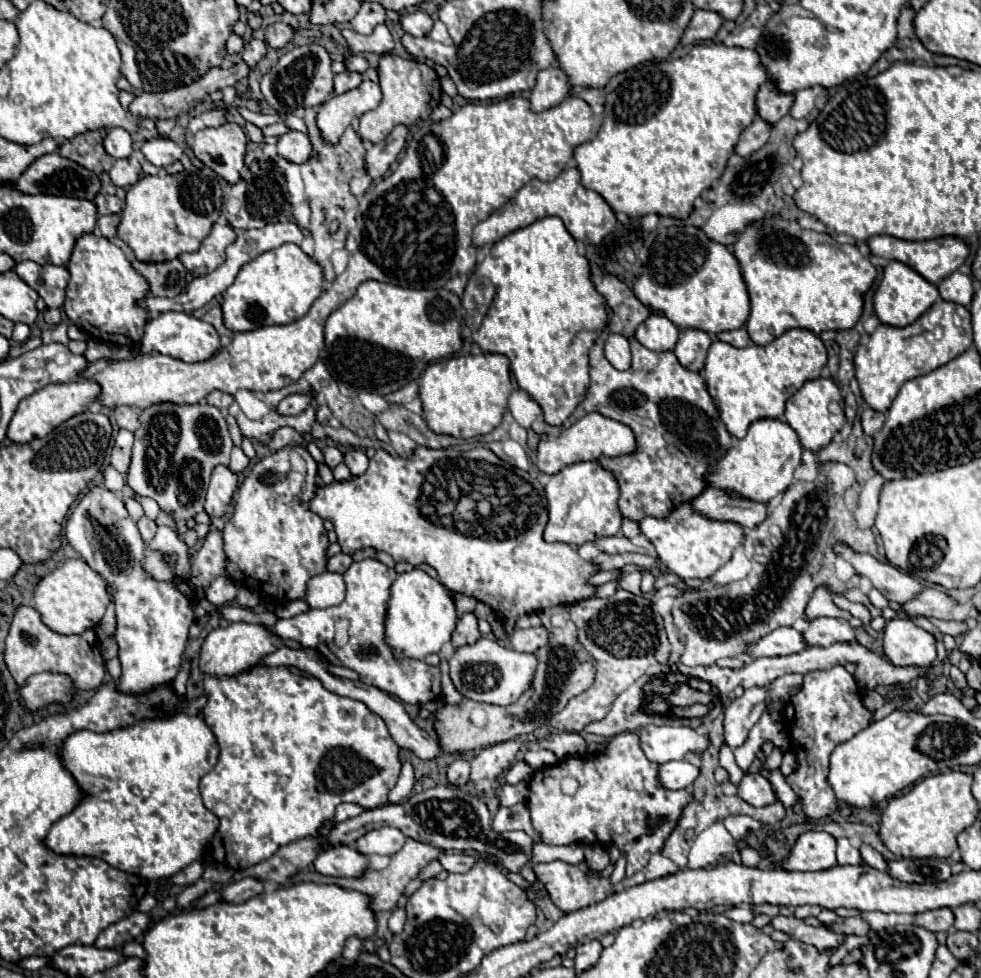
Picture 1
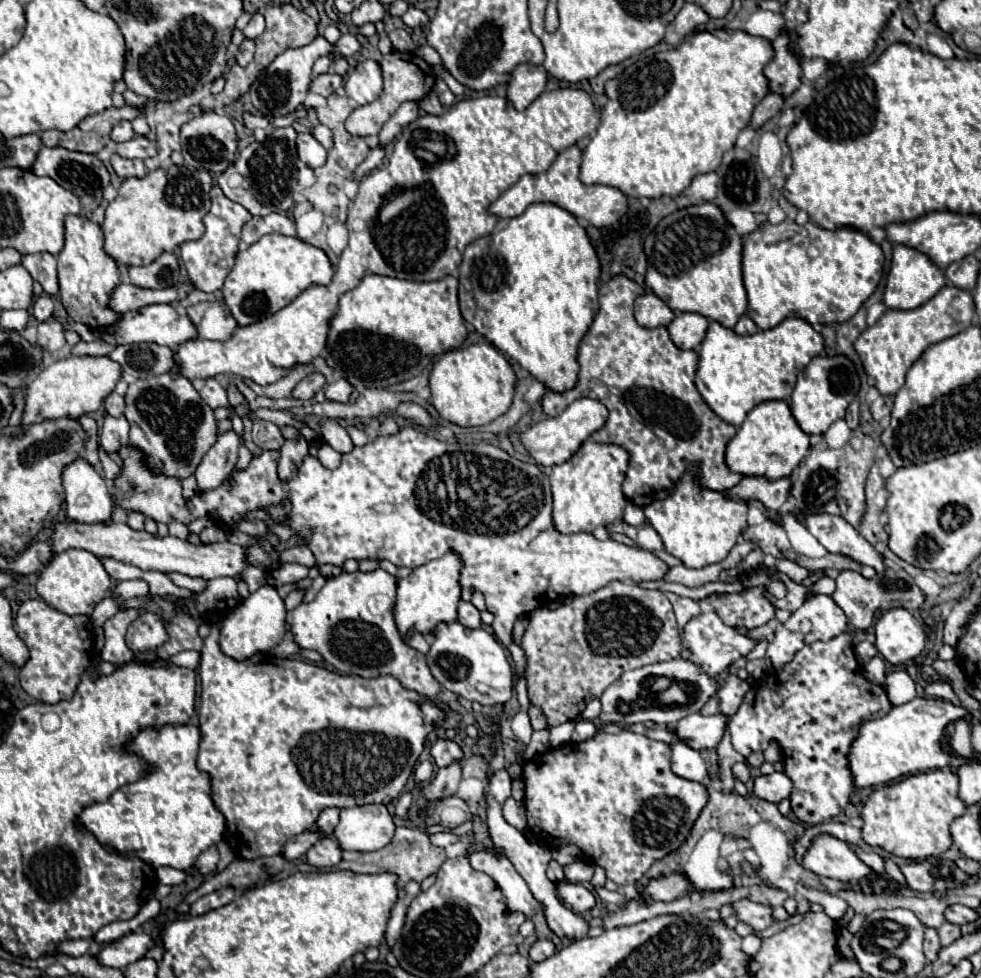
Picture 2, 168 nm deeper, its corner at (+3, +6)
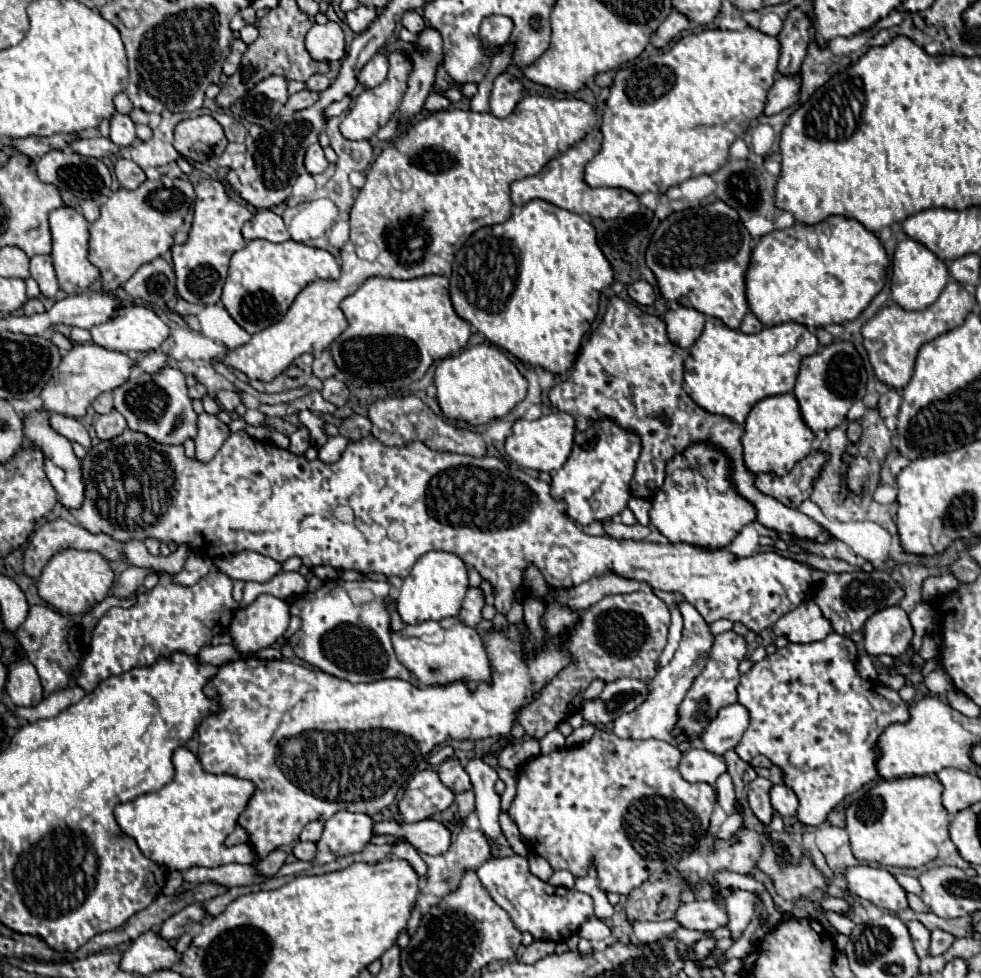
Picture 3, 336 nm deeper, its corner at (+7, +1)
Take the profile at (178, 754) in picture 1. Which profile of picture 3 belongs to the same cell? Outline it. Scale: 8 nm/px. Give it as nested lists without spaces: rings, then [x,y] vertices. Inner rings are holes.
[[[177,748],[173,756],[175,776],[161,790],[143,794],[133,802],[115,808],[119,828],[135,838],[141,852],[171,870],[189,870],[191,866],[221,866],[221,864],[255,864],[251,844],[225,846],[225,838],[235,830],[245,804],[253,798],[255,784],[229,774],[207,774],[201,762],[187,750]]]

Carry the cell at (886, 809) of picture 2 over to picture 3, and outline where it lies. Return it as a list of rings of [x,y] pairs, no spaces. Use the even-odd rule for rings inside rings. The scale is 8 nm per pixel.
[[[931,776],[881,780],[845,810],[845,830],[853,856],[899,868],[919,868],[931,862],[941,842],[949,838],[949,812],[941,804],[941,792],[941,782]]]

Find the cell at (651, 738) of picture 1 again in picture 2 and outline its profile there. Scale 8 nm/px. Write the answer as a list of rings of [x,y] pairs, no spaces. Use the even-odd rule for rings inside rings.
[[[687,715],[683,717],[675,727],[673,735],[683,741],[685,745],[693,747],[695,751],[705,751],[705,749],[715,749],[717,743],[723,737],[723,731],[727,727],[727,717],[723,715]]]

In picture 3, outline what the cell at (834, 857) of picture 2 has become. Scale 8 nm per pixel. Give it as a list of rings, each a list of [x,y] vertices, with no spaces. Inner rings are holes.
[[[855,866],[845,872],[845,880],[851,894],[869,900],[881,908],[887,908],[895,914],[909,908],[905,888],[885,868]]]

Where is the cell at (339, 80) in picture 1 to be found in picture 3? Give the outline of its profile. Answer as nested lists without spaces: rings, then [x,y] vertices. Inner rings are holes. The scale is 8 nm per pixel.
[[[301,90],[301,92],[293,94],[293,96],[289,96],[289,100],[287,100],[285,108],[289,108],[289,110],[303,110],[303,108],[313,106],[313,104],[317,102],[317,98],[319,98],[319,94],[317,94],[317,92]]]

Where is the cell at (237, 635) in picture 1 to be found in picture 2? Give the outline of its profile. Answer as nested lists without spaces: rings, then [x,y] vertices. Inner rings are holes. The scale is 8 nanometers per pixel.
[[[269,583],[261,585],[255,593],[251,593],[247,599],[239,601],[239,605],[225,617],[221,635],[219,635],[219,647],[221,653],[235,661],[243,661],[253,657],[255,653],[267,653],[275,645],[279,645],[285,637],[285,605],[279,597],[277,589]]]

